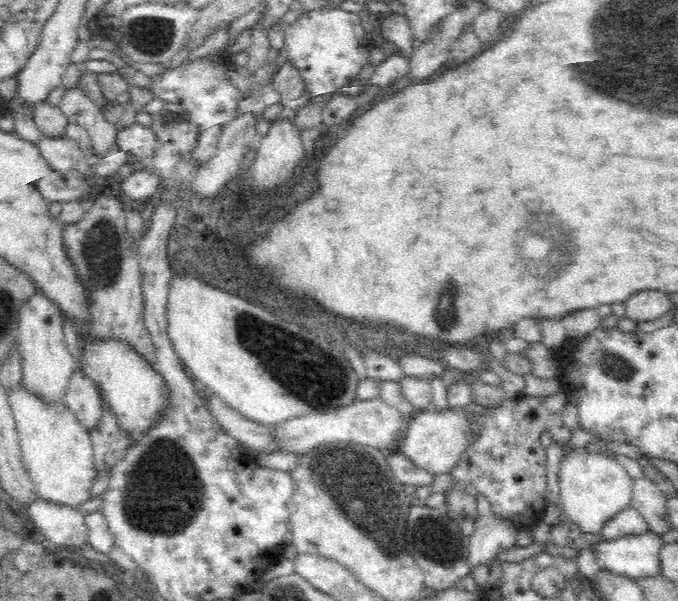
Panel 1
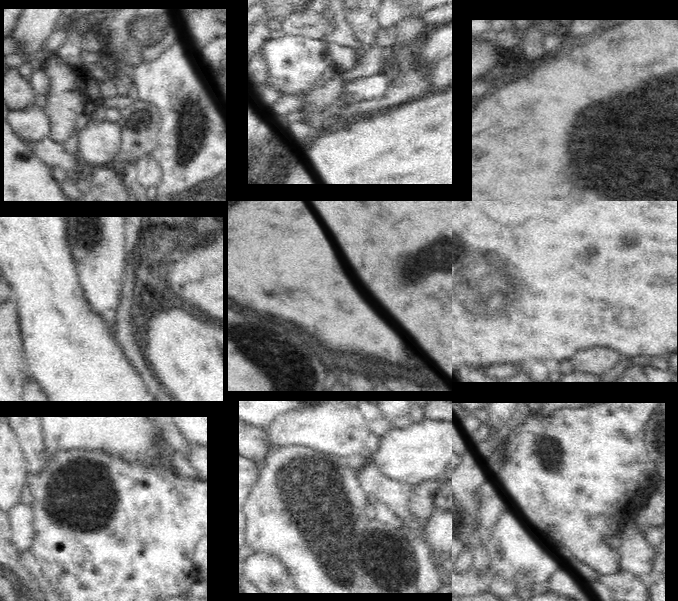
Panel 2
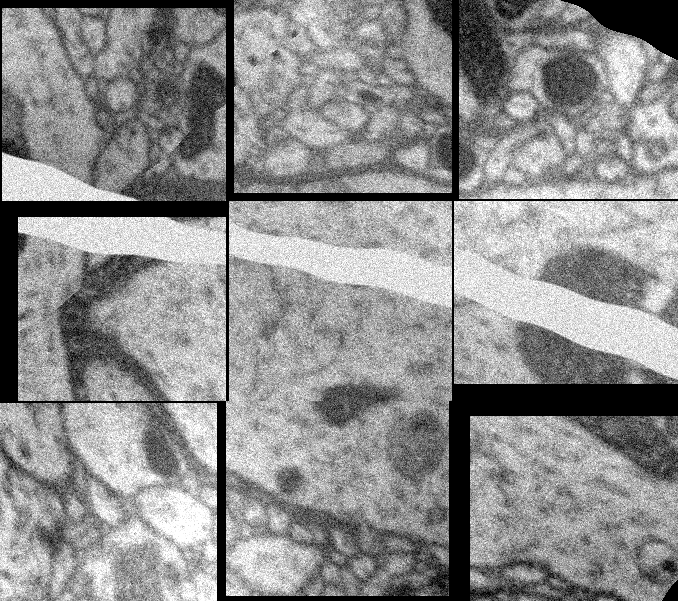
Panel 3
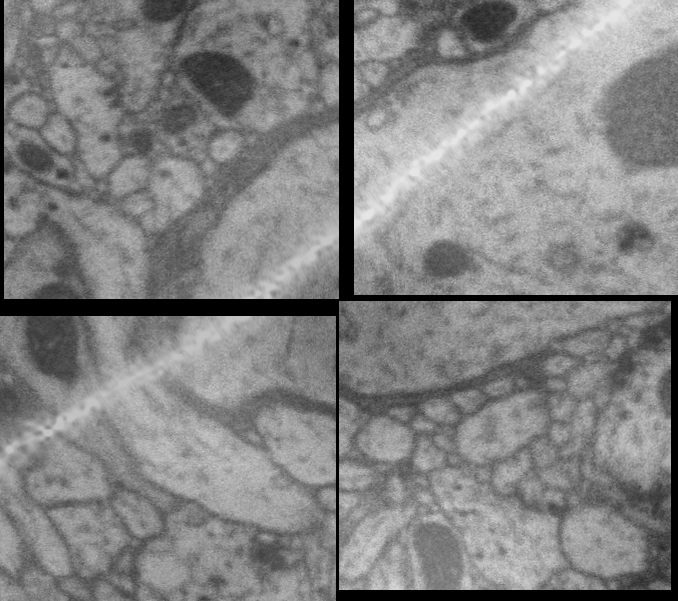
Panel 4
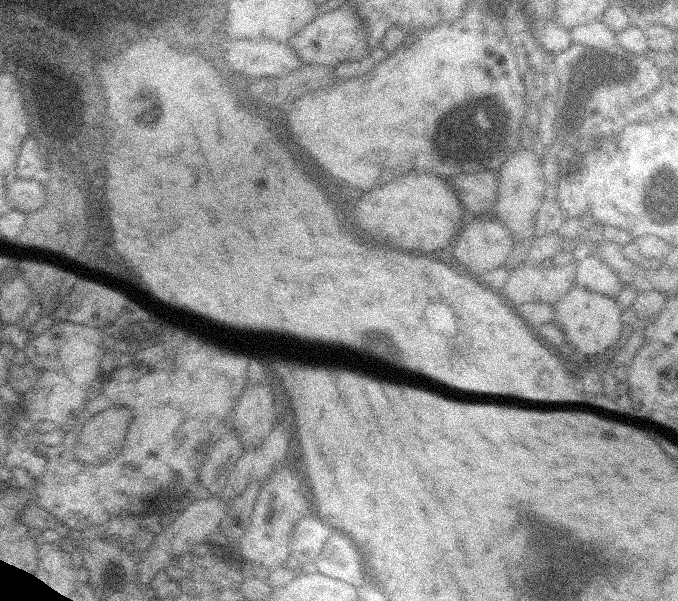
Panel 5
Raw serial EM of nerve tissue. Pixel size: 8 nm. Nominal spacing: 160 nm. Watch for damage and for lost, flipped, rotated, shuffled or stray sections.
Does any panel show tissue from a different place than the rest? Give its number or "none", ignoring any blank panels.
none

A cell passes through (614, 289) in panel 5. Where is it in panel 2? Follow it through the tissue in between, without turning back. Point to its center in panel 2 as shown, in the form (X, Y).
(448, 530)

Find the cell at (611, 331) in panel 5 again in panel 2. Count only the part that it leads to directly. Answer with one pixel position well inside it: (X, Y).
(416, 454)

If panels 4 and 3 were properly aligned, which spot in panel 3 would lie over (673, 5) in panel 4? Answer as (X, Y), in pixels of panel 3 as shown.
(620, 233)

